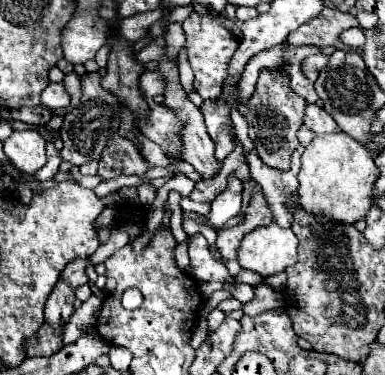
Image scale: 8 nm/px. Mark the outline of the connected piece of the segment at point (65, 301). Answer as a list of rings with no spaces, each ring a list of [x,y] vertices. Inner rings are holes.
[[[62,278],[56,282],[52,294],[46,300],[46,308],[44,308],[44,318],[50,326],[58,328],[62,326],[66,320],[70,320],[74,312],[74,292],[70,290],[70,286],[66,286],[66,282],[62,282]]]

